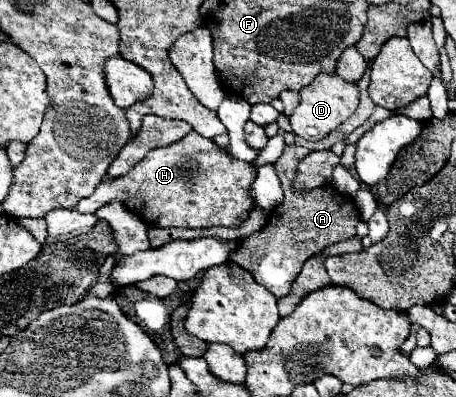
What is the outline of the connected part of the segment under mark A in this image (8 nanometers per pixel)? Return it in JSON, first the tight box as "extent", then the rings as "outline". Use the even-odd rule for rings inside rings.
{"extent":[228,146,360,298],"outline":[[[286,146],[282,156],[276,160],[276,172],[280,174],[284,200],[270,212],[270,218],[264,228],[242,240],[236,252],[228,256],[228,262],[236,262],[240,268],[248,270],[258,284],[268,288],[274,296],[282,298],[290,292],[294,280],[298,278],[304,262],[334,242],[352,238],[356,234],[356,224],[360,212],[354,204],[354,198],[340,194],[332,184],[318,186],[312,190],[294,190],[294,180],[298,172],[298,162],[310,154],[308,148]]]}

